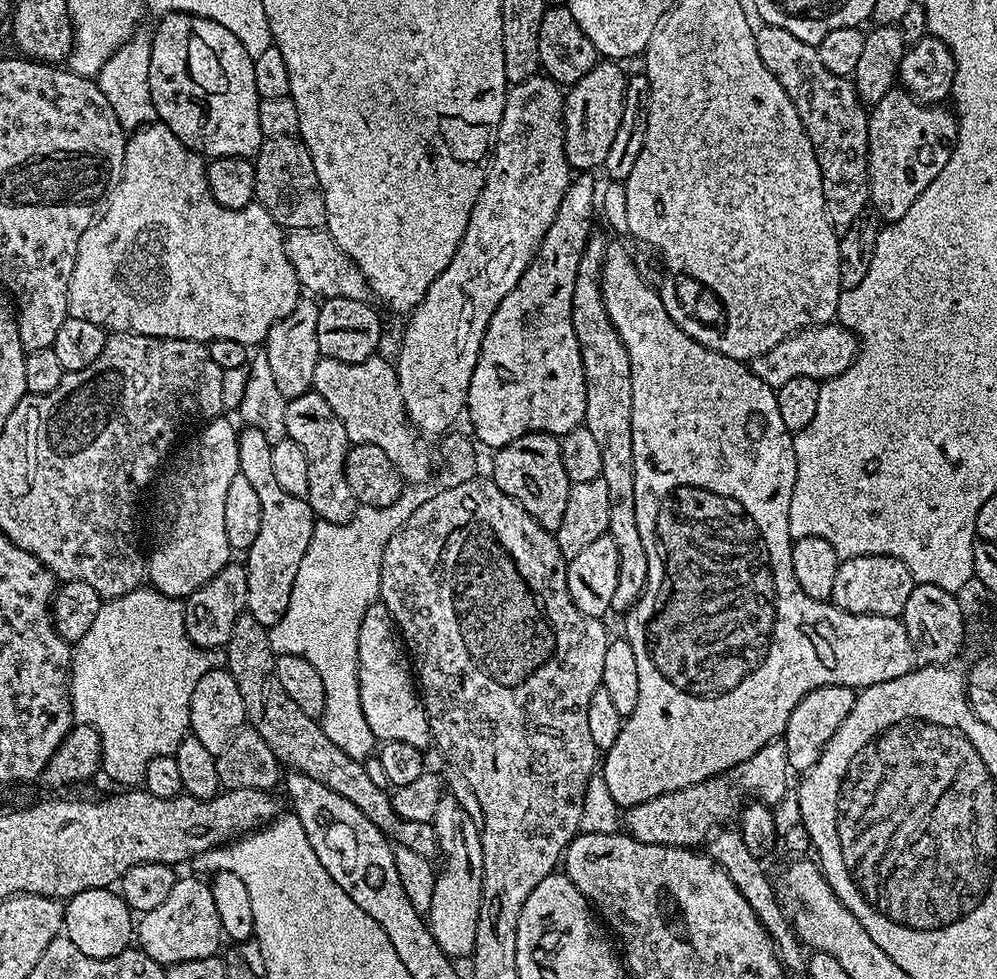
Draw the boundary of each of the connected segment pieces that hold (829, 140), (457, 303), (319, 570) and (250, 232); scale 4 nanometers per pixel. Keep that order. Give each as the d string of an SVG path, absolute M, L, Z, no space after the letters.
M764 24L756 28L756 45L758 58L766 62L766 70L782 82L782 90L794 102L794 110L798 110L798 118L814 146L814 154L818 158L818 170L822 170L822 194L824 209L828 221L837 233L850 230L850 222L858 218L869 207L868 199L868 117L865 105L856 99L855 83L847 76L830 74L826 66L822 66L822 58L818 58L813 45L802 42L802 38L794 38L790 30L782 30L773 24Z
M543 74L509 87L484 185L474 201L474 210L470 210L466 234L462 234L462 242L454 250L450 266L446 266L446 270L434 278L422 302L407 317L409 320L404 328L404 337L400 340L400 353L394 356L404 413L417 433L443 437L455 425L452 423L465 415L470 378L478 362L486 326L494 310L498 310L502 298L514 290L518 278L522 278L528 269L528 263L534 258L546 230L550 230L550 222L554 222L558 202L562 202L562 194L566 194L570 183L570 169L564 150L563 112L564 94L561 87Z
M425 482L401 487L400 497L385 508L357 507L355 514L345 524L335 524L334 522L317 519L314 526L314 534L310 538L310 546L306 546L306 558L302 558L302 566L298 566L298 578L294 578L294 590L290 590L290 606L286 606L286 614L282 614L282 618L268 629L270 646L275 653L282 656L298 654L302 658L306 658L306 662L310 662L310 666L314 666L314 670L318 670L318 674L322 677L322 686L326 690L326 710L323 716L320 717L319 723L324 728L326 737L330 738L331 742L334 742L339 749L344 750L350 758L359 761L363 761L365 757L373 755L378 741L375 734L370 730L370 725L366 723L366 714L362 714L362 698L358 690L358 626L362 622L362 614L366 614L366 610L371 604L377 603L380 594L380 567L382 566L382 554L386 550L386 542L390 542L393 534L402 527L406 522L406 518L410 518L410 514L414 514L414 510L418 510L418 506L422 506L422 502L429 500L434 491L433 485L430 485L431 483Z
M148 123L133 131L124 141L124 165L118 186L112 191L108 203L100 213L95 224L89 226L86 234L78 242L78 254L74 262L74 274L70 278L68 291L68 314L74 318L86 318L86 322L94 322L109 333L133 332L143 336L161 336L162 338L178 338L179 340L199 340L207 342L218 338L230 338L233 342L242 342L249 346L263 345L270 334L270 326L290 310L302 298L302 289L298 282L298 274L294 274L294 266L286 254L285 229L269 212L255 202L246 205L244 209L227 209L214 200L207 184L207 170L205 157L193 148L188 148L164 124Z

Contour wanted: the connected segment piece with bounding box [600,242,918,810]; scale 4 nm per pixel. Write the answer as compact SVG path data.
M616 242L609 243L606 254L604 255L604 265L602 266L602 274L600 275L600 289L602 290L602 302L606 306L606 314L610 314L610 322L614 322L614 330L618 330L618 338L622 338L622 342L626 346L626 354L630 354L630 374L632 375L632 389L634 390L634 402L632 403L634 514L638 514L638 534L642 534L642 546L646 546L646 562L648 563L646 586L642 590L638 602L633 608L628 609L626 615L623 617L623 620L625 619L623 635L630 642L630 646L634 646L634 662L638 662L638 706L634 706L632 713L621 723L618 738L614 738L614 746L610 746L602 756L602 775L606 778L606 790L610 790L610 798L614 798L614 802L619 804L621 809L627 810L633 808L635 804L646 802L650 798L658 798L667 792L682 790L691 784L698 784L702 780L708 780L711 776L722 776L739 769L742 762L746 762L751 756L758 754L758 750L762 750L762 746L766 746L771 740L777 739L777 737L783 733L786 722L794 710L794 706L798 706L798 702L802 702L802 698L806 694L810 694L822 686L846 686L847 688L863 690L874 686L878 682L890 682L894 678L902 678L902 674L911 672L913 668L917 667L918 657L915 646L910 642L910 634L906 630L903 619L895 616L859 616L858 614L850 614L827 600L810 598L810 594L806 594L802 590L802 586L796 584L794 566L792 565L793 538L790 534L790 522L788 521L790 498L794 494L794 482L796 481L796 445L794 443L793 433L788 431L786 422L782 422L782 413L778 411L776 389L766 386L766 382L762 382L762 378L758 378L758 374L754 374L751 367L749 367L745 361L726 358L714 350L702 347L699 341L687 336L682 329L672 321L670 314L666 314L659 291L657 291L655 287L651 288L651 286L640 277L639 270L632 265L631 254L628 253L622 245L616 244Z

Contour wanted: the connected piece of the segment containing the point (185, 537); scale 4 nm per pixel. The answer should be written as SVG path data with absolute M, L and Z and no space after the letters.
M224 419L207 421L185 448L177 447L155 485L156 508L164 525L160 528L160 541L152 553L147 553L146 576L151 587L167 596L187 598L194 594L226 567L233 555L226 542L224 508L226 489L240 475L238 428Z

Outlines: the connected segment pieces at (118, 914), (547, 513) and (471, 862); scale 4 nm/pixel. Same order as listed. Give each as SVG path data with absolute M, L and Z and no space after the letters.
M112 888L82 890L67 897L63 907L63 935L68 936L82 954L90 954L90 958L114 958L114 954L122 954L122 950L133 943L134 913L119 891Z
M527 432L522 438L514 438L506 446L495 449L492 460L492 472L490 478L538 526L542 526L547 532L555 534L558 526L562 526L562 514L566 510L566 498L570 487L566 478L566 470L562 470L562 454L560 442L557 437L547 432Z
M450 794L441 795L431 823L436 832L439 855L444 858L444 869L436 872L434 896L430 898L430 910L426 914L428 929L447 956L468 958L474 950L482 894L480 829Z

